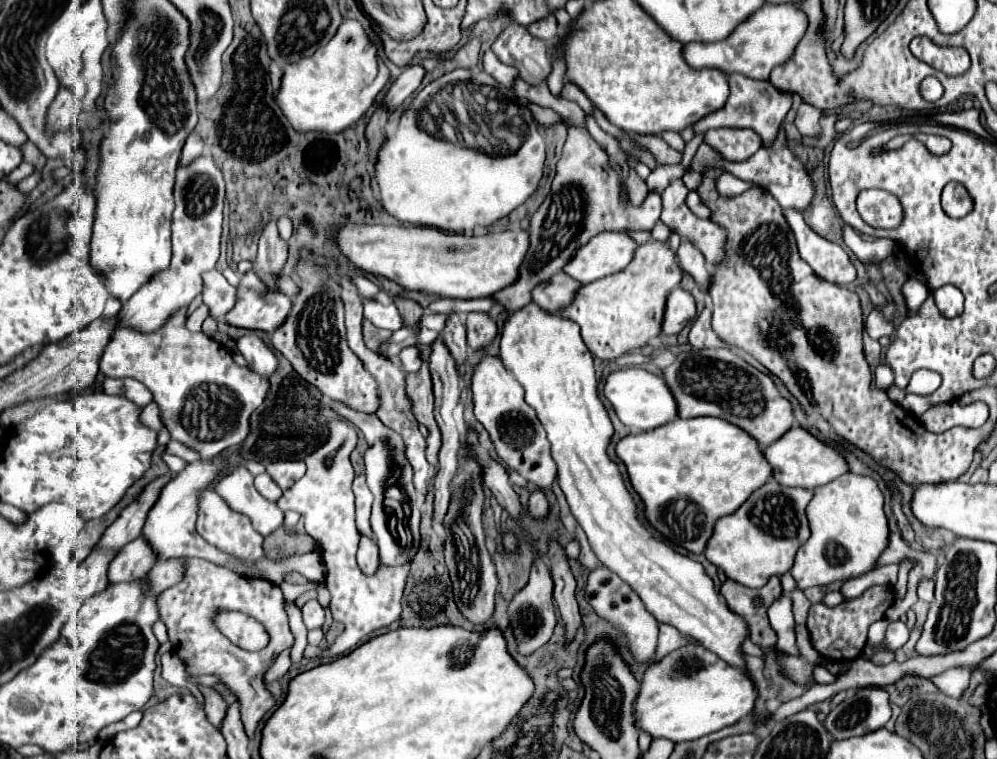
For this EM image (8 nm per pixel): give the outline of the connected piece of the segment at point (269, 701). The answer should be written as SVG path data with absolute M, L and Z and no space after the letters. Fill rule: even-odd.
M188 558L184 562L184 578L158 596L160 620L166 624L174 650L184 660L188 674L214 674L236 692L236 698L240 700L242 722L250 738L254 736L254 730L264 714L276 706L276 700L262 682L262 674L280 652L292 648L294 644L294 634L290 632L282 602L284 596L276 584L238 576L232 570L220 568L202 558ZM220 610L238 610L262 622L270 634L270 644L260 652L246 652L228 642L228 638L224 638L214 624L214 618Z

